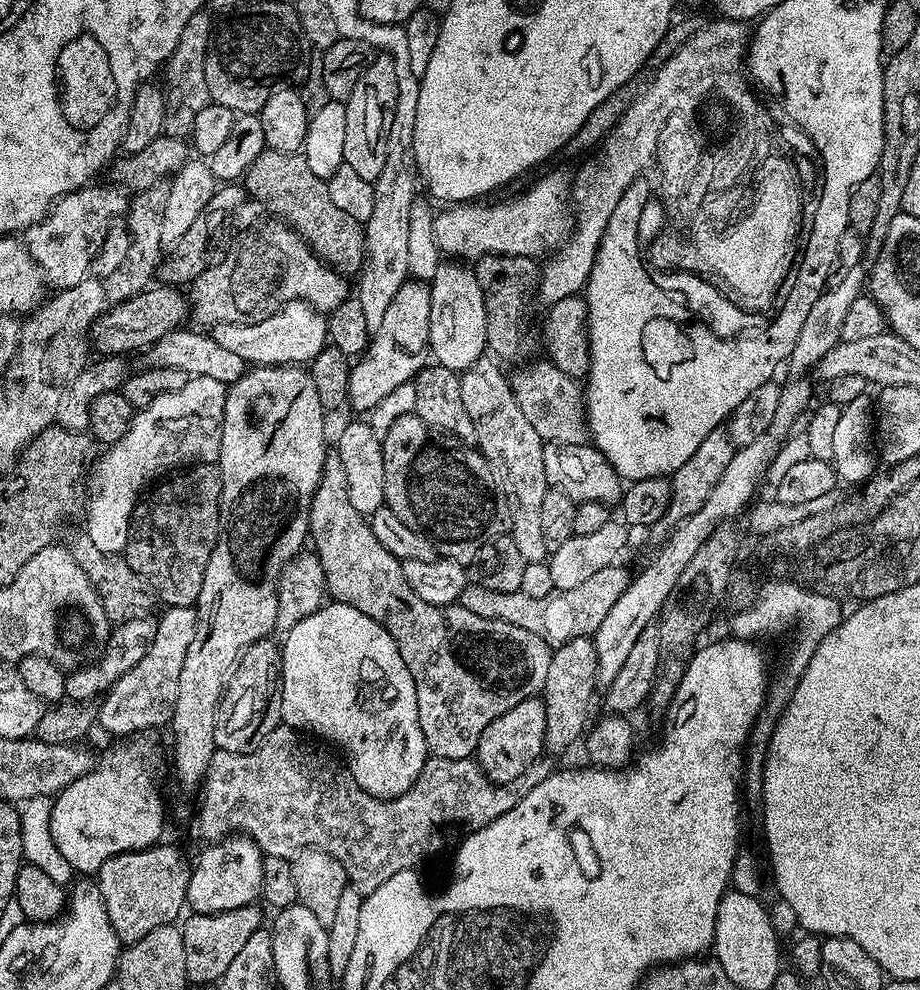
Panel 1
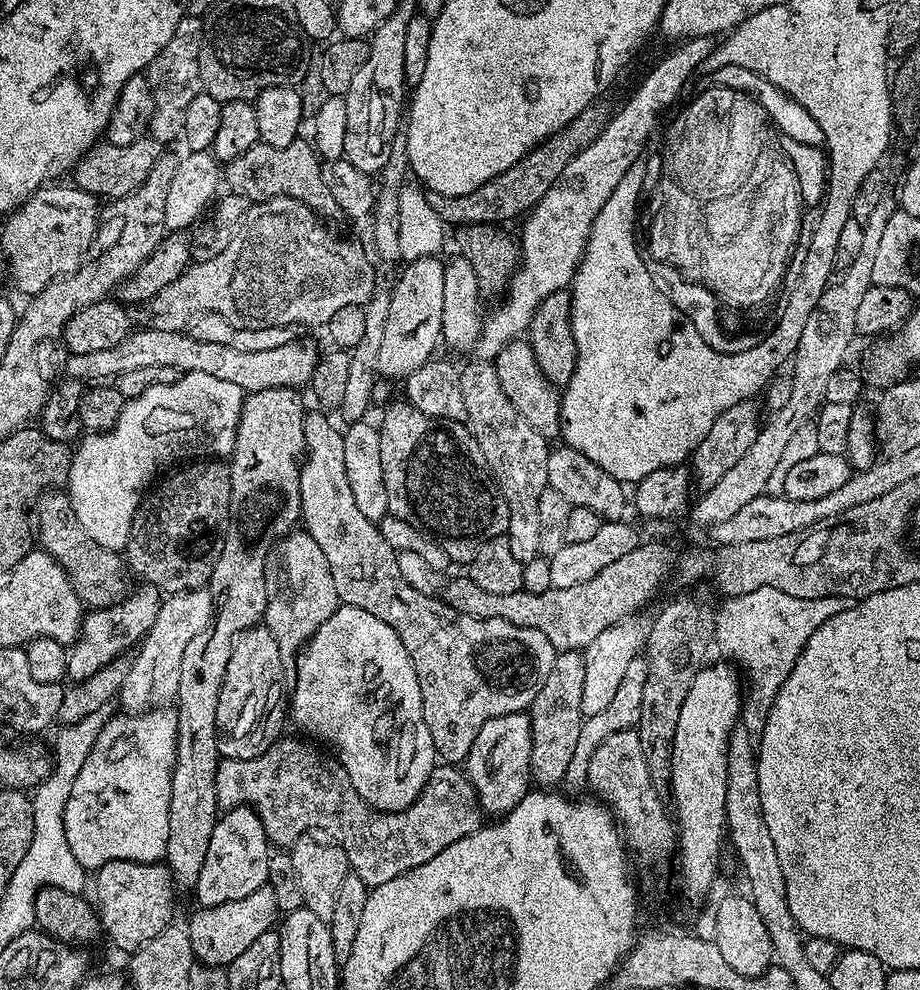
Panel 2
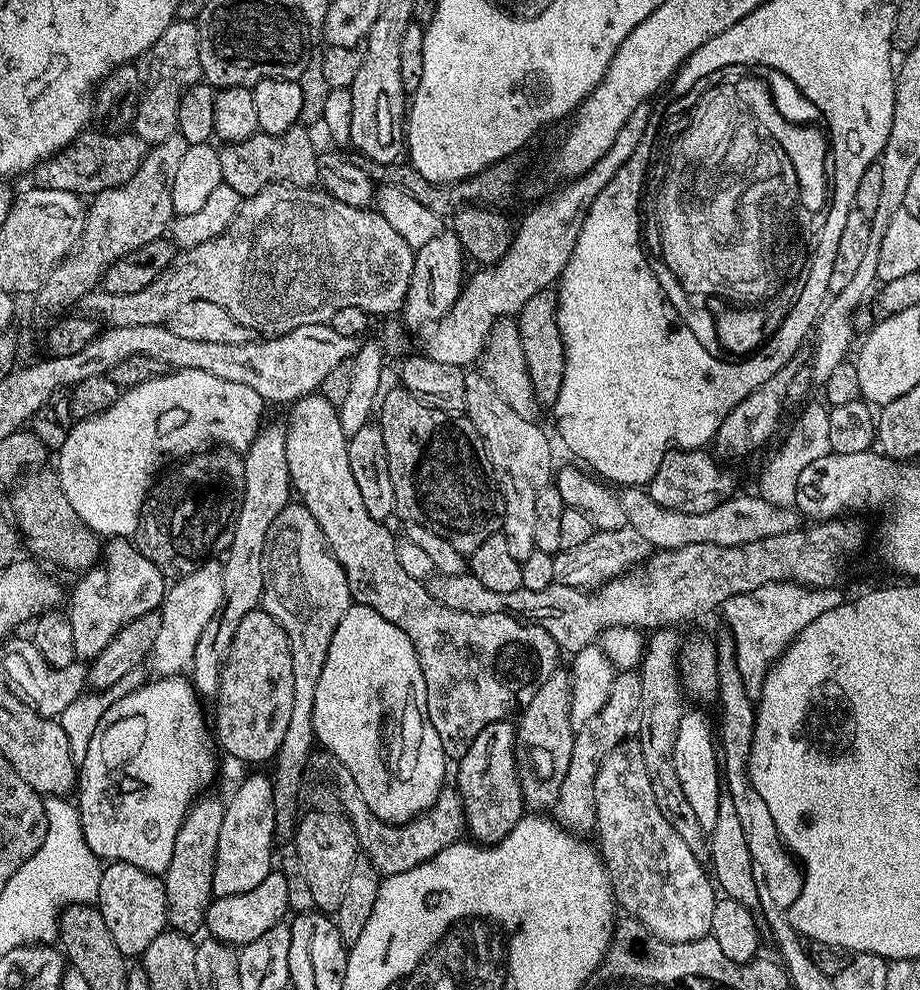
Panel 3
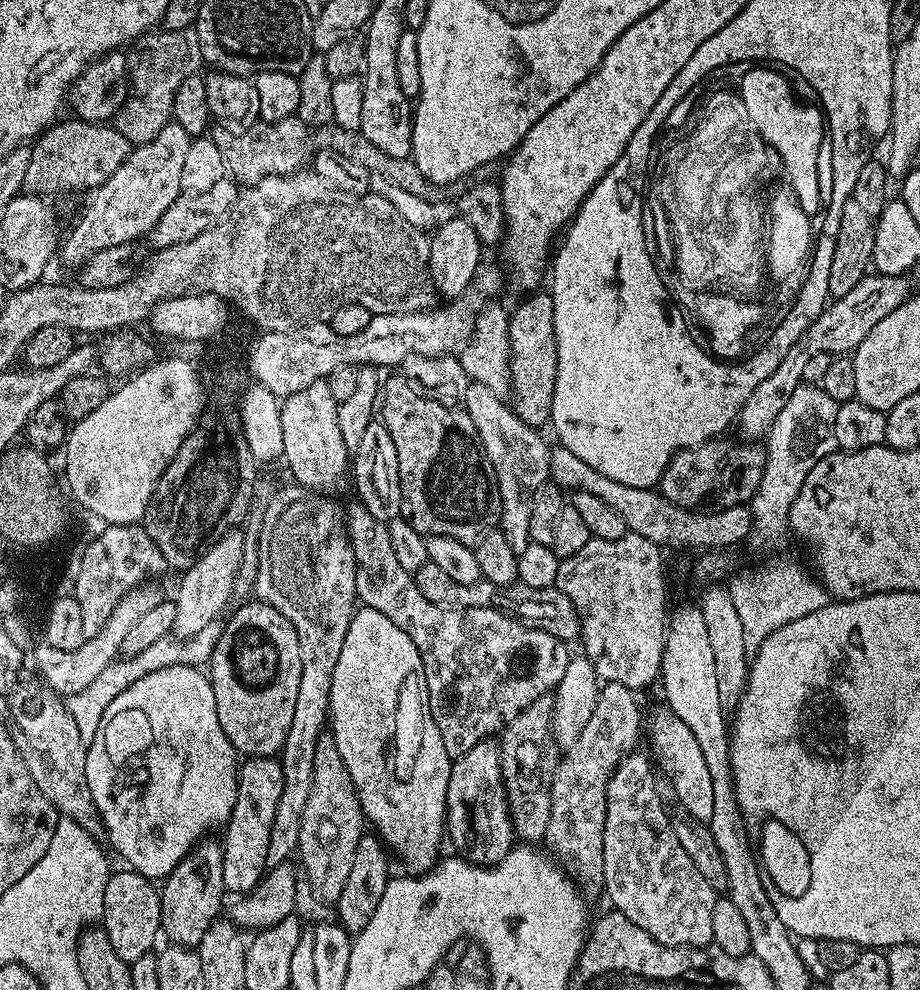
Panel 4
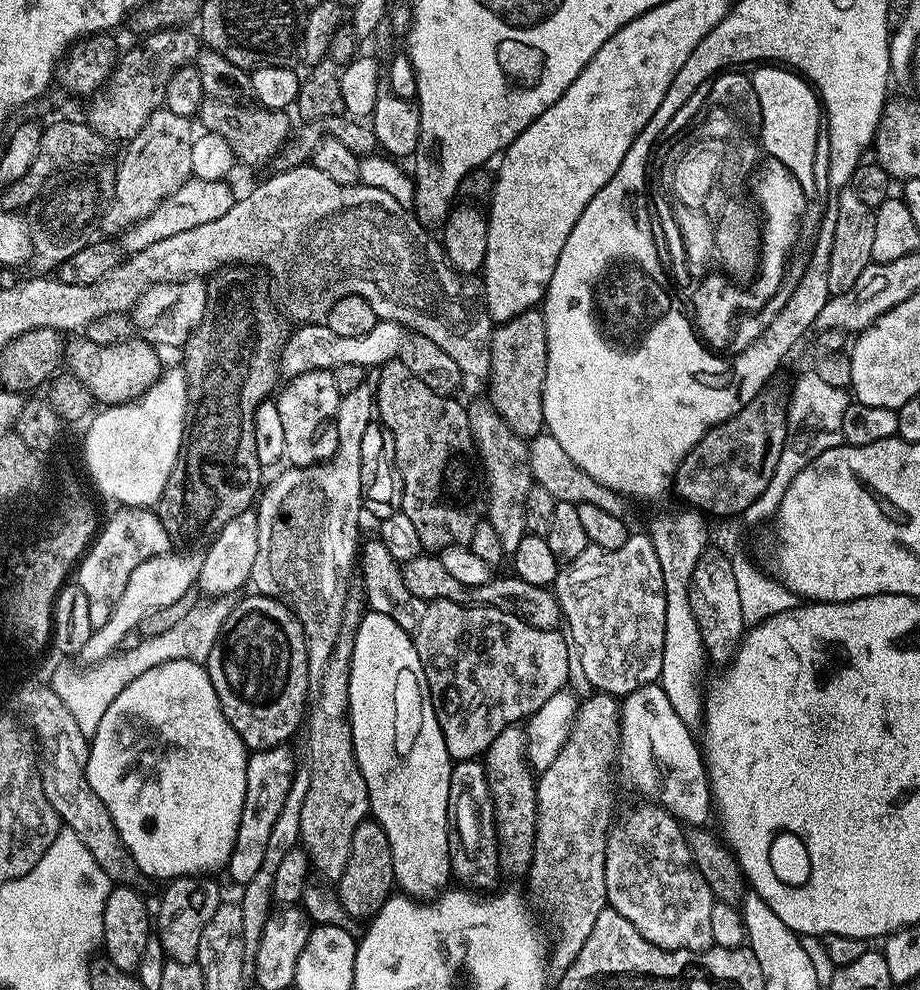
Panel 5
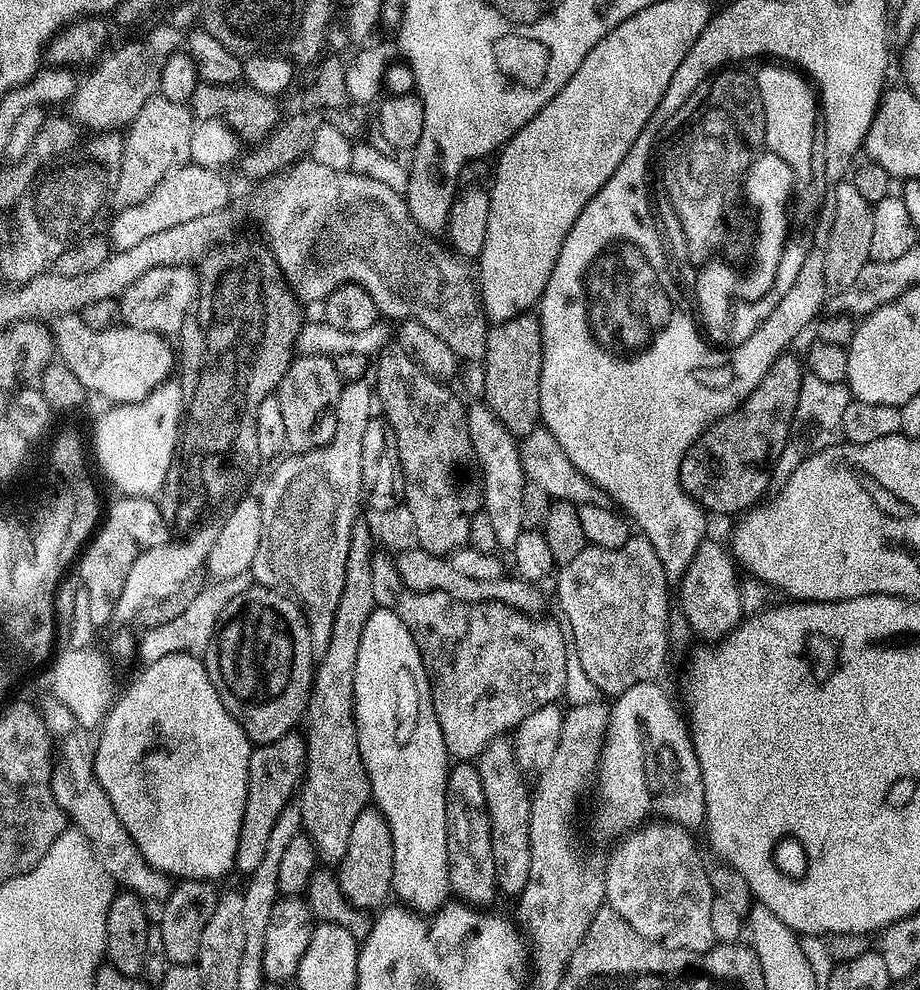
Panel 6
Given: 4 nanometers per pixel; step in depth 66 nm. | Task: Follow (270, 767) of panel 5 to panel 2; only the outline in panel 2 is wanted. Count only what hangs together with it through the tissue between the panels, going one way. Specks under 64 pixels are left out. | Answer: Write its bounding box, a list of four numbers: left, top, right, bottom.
[194,806,271,908]

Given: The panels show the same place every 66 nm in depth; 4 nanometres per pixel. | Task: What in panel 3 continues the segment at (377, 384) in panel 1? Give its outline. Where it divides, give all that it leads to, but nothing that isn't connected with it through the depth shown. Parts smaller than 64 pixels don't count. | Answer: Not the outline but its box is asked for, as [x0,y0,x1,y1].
[402,230,466,330]

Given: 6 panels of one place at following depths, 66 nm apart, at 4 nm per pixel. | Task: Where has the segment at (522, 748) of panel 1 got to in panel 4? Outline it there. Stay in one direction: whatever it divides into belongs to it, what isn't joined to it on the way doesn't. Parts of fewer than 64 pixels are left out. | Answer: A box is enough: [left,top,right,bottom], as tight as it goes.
[446,738,514,866]

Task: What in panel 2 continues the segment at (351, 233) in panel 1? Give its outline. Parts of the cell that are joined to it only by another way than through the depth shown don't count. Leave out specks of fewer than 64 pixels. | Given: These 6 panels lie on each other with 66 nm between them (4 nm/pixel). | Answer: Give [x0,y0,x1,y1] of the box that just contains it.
[222,138,341,222]

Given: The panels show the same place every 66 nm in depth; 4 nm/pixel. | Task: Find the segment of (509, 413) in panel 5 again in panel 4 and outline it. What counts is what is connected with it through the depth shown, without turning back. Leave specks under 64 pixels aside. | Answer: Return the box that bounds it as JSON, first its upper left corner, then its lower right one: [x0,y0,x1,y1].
[508,290,558,430]

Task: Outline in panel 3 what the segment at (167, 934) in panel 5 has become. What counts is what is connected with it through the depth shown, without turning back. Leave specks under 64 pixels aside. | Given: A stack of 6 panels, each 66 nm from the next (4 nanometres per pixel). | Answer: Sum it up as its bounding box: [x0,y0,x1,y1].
[162,794,225,934]

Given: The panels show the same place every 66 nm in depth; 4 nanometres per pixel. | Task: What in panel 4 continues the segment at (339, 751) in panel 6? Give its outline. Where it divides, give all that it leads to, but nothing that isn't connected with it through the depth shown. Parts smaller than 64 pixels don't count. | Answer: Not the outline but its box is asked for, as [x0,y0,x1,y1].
[298,735,366,905]

